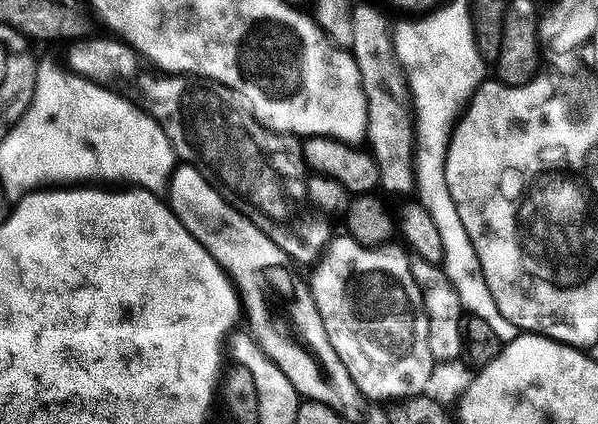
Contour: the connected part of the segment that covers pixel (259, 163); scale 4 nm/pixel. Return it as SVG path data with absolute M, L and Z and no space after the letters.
M103 35L104 37L92 37L89 41L77 40L72 50L68 53L67 66L73 73L80 73L84 77L89 77L94 83L99 85L105 85L108 89L115 89L118 93L123 93L125 97L136 102L144 112L148 113L155 121L162 127L162 131L166 131L166 139L170 139L172 144L172 150L175 151L177 158L181 162L188 162L202 173L202 175L208 180L214 188L216 188L221 195L227 201L231 201L233 207L237 211L244 213L246 219L252 220L257 227L266 233L285 252L288 256L289 262L296 263L301 261L302 264L311 266L313 263L320 260L320 254L323 253L325 247L328 246L329 241L334 236L334 230L328 226L329 218L325 214L319 211L310 210L310 202L308 200L308 179L310 176L310 170L307 165L304 164L304 147L301 138L290 133L274 133L271 129L266 128L256 120L251 111L249 111L242 104L238 94L230 87L220 85L216 81L206 81L198 77L191 75L177 75L174 73L165 73L163 71L151 71L152 73L140 73L140 65L142 66L141 58L138 56L136 50L130 48L129 45L124 44L123 41L111 36Z

